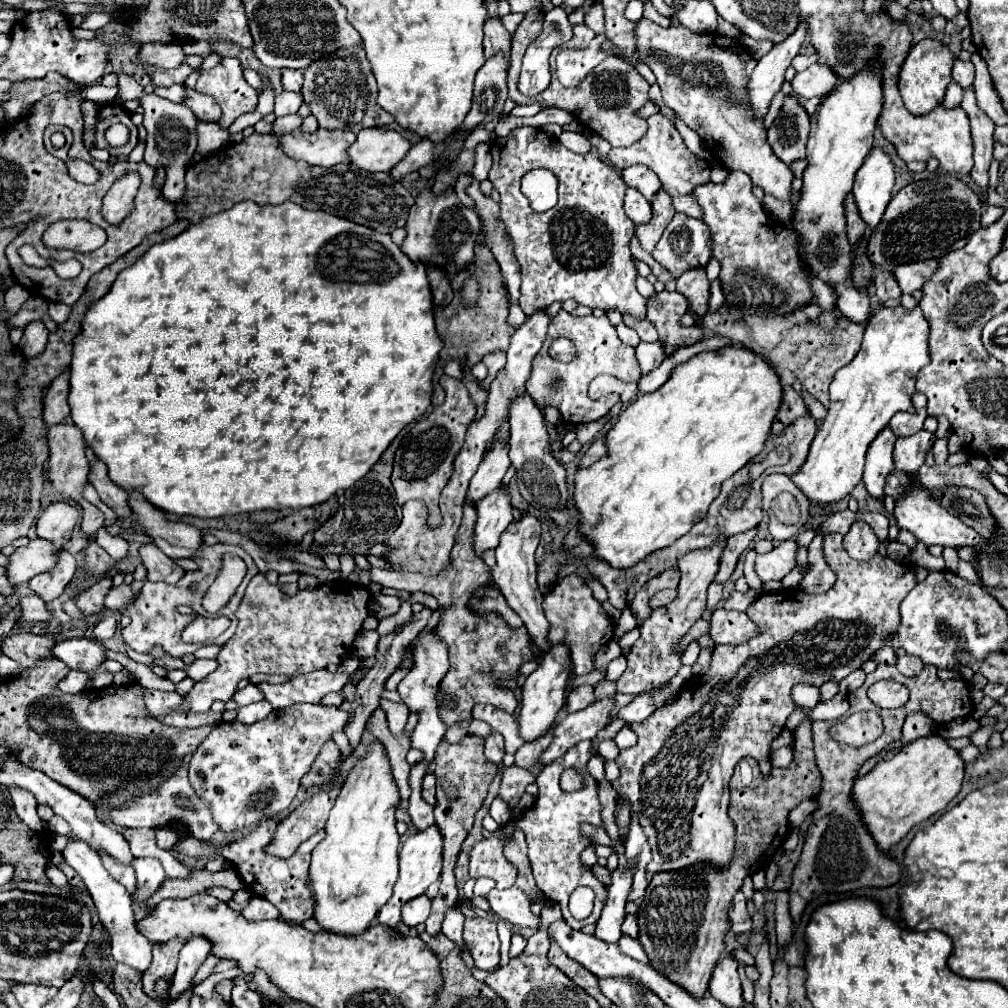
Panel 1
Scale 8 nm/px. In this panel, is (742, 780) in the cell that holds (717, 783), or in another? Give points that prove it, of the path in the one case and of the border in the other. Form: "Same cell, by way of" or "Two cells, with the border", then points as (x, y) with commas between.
Two cells, with the border (729, 810), (731, 798), (729, 783), (734, 775), (735, 767), (744, 758), (753, 758), (758, 763), (761, 773), (764, 776), (769, 775)

